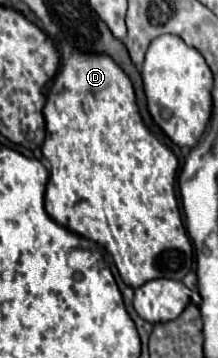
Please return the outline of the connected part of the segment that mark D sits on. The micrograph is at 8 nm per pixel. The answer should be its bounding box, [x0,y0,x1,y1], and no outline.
[42,51,194,289]

